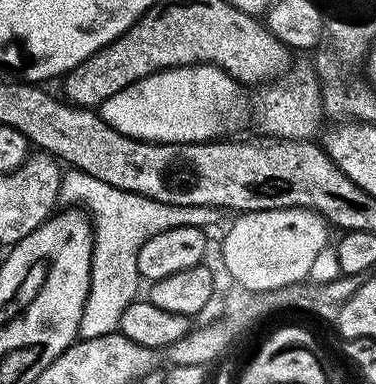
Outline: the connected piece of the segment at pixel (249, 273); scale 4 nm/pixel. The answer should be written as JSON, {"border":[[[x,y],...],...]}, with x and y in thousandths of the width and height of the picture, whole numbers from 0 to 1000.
{"border":[[[769,542],[766,547],[686,547],[684,552],[646,552],[590,612],[601,695],[620,719],[628,747],[649,745],[670,755],[670,768],[713,766],[718,755],[758,755],[782,747],[782,734],[809,732],[822,698],[832,698],[838,674],[856,651],[872,648],[870,607],[875,591],[851,557],[835,547]]]}

